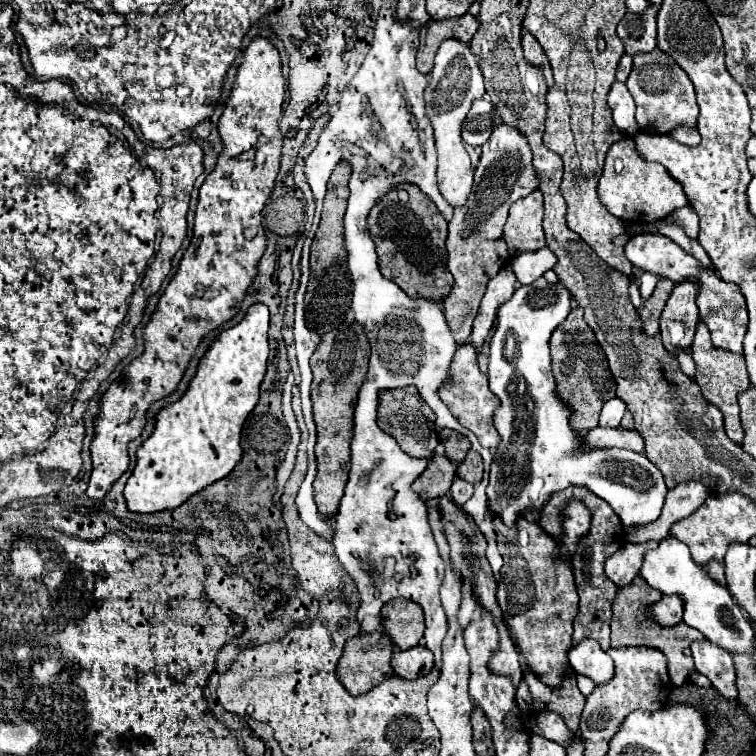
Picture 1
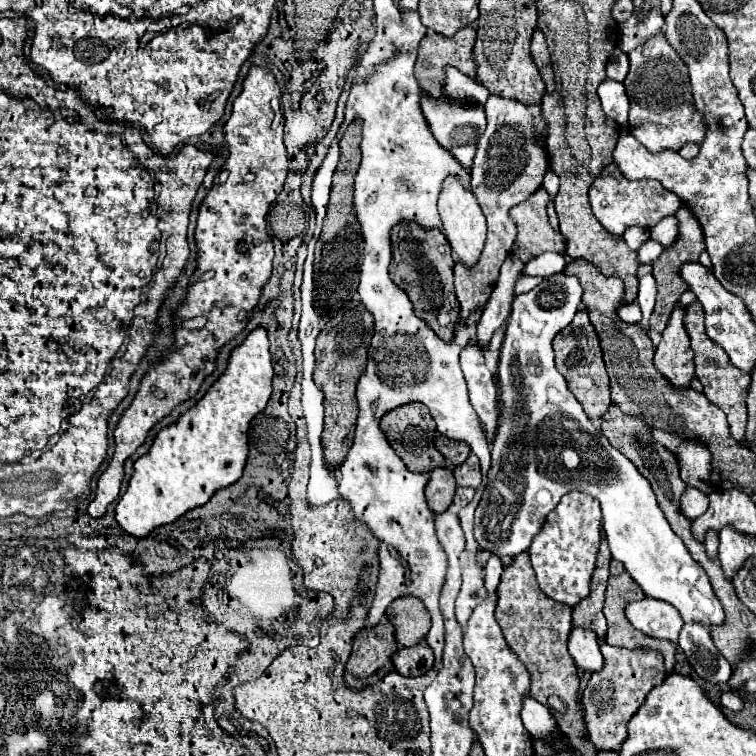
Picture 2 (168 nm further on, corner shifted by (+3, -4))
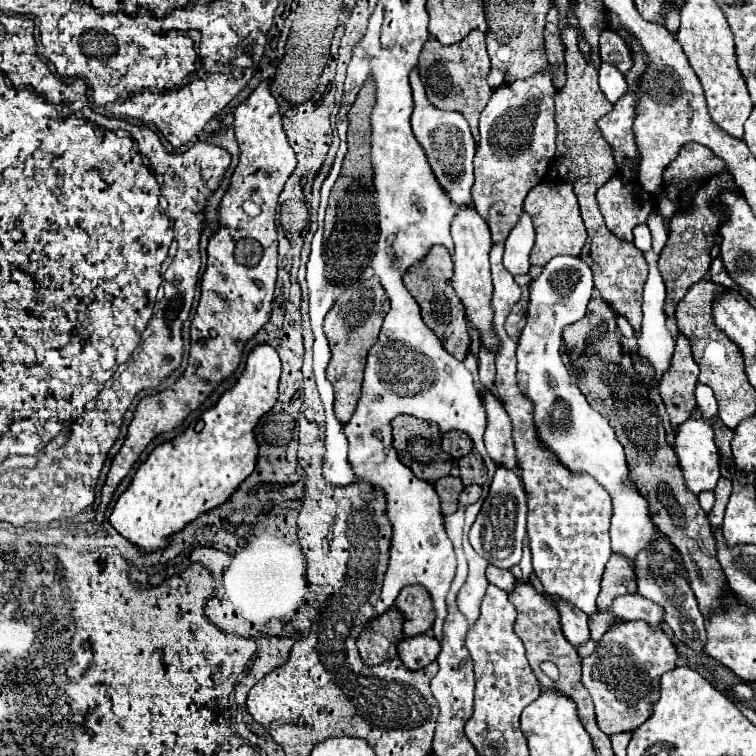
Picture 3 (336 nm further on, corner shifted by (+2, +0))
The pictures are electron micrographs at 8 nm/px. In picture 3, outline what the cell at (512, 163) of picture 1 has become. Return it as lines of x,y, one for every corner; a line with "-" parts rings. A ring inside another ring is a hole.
547,66
527,80
495,88
489,104
481,112
481,144
475,152
473,200
475,210
491,226
493,242
507,238
519,220
525,194
541,182
555,160
555,94
557,90
551,82
551,66

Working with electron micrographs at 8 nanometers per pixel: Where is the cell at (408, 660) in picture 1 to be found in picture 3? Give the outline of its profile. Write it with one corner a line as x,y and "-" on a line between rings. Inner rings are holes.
421,634
413,638
403,638
397,644
397,650
399,658
409,670
419,670
431,664
439,656
439,642
429,634

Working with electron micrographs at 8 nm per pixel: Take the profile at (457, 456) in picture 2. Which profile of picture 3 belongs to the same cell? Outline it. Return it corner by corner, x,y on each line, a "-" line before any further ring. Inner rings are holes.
459,430
445,432
441,446
443,446
443,450
445,450
447,454
451,454
455,460
459,460
461,456
465,456
465,454
469,454
469,452
473,450
471,438
469,438
465,432
459,432

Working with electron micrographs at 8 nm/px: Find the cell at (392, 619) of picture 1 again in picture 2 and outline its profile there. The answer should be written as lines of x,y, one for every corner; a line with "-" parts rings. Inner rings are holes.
414,596
396,598
386,608
386,618
394,626
396,642
400,646
416,646
430,630
430,614
426,606

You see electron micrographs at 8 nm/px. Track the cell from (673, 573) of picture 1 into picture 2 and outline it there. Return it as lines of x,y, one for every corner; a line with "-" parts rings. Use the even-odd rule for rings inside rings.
562,272
550,278
544,278
536,288
526,294
518,294
512,302
506,338
500,348
498,358
498,412
500,422
496,430
496,438
492,442
492,466
488,470
488,484
484,488
482,500
476,508
474,536
482,550
490,550
500,558
514,558
520,552
526,552
532,538
542,530
546,516
554,510
560,498
572,490
594,496
600,502
604,516
604,532
610,544
612,558
624,562
628,574
638,582
638,586
656,600
670,602
682,616
684,622
696,622
700,626
712,628
724,624
724,610
720,600
716,598
710,578
704,568
688,554
680,536
668,526
652,486
648,480
636,470
636,466
616,450
608,438
598,432
594,422
584,414
580,402
568,390
564,376
554,366
552,338
564,330
582,300
582,286
578,278
564,276

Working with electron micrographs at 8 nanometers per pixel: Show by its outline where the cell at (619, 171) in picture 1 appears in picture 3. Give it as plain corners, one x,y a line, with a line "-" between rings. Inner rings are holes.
615,174
607,184
603,184
599,190
597,190
597,202
599,202
599,208
601,208
601,214
605,218
605,224
607,228
621,240
625,242
631,242
633,240
633,228
637,224
643,224
647,222
647,216
655,210
655,198
653,194
641,190
641,186
637,182
631,182
631,184
623,184
621,180
621,174

